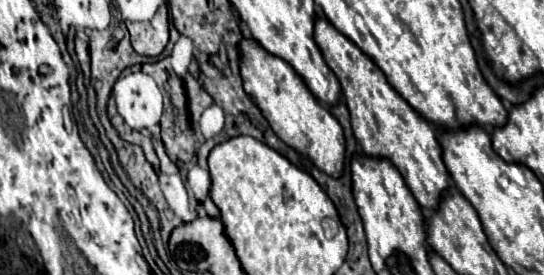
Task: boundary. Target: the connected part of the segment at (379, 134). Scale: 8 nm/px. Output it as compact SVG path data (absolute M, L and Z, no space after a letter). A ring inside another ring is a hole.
M318 16L314 22L314 40L340 82L346 106L350 110L350 122L356 140L368 156L388 158L402 174L406 186L424 210L434 210L442 192L450 186L448 170L442 162L436 130L422 118L386 80L384 72L344 34L340 34L326 18Z

